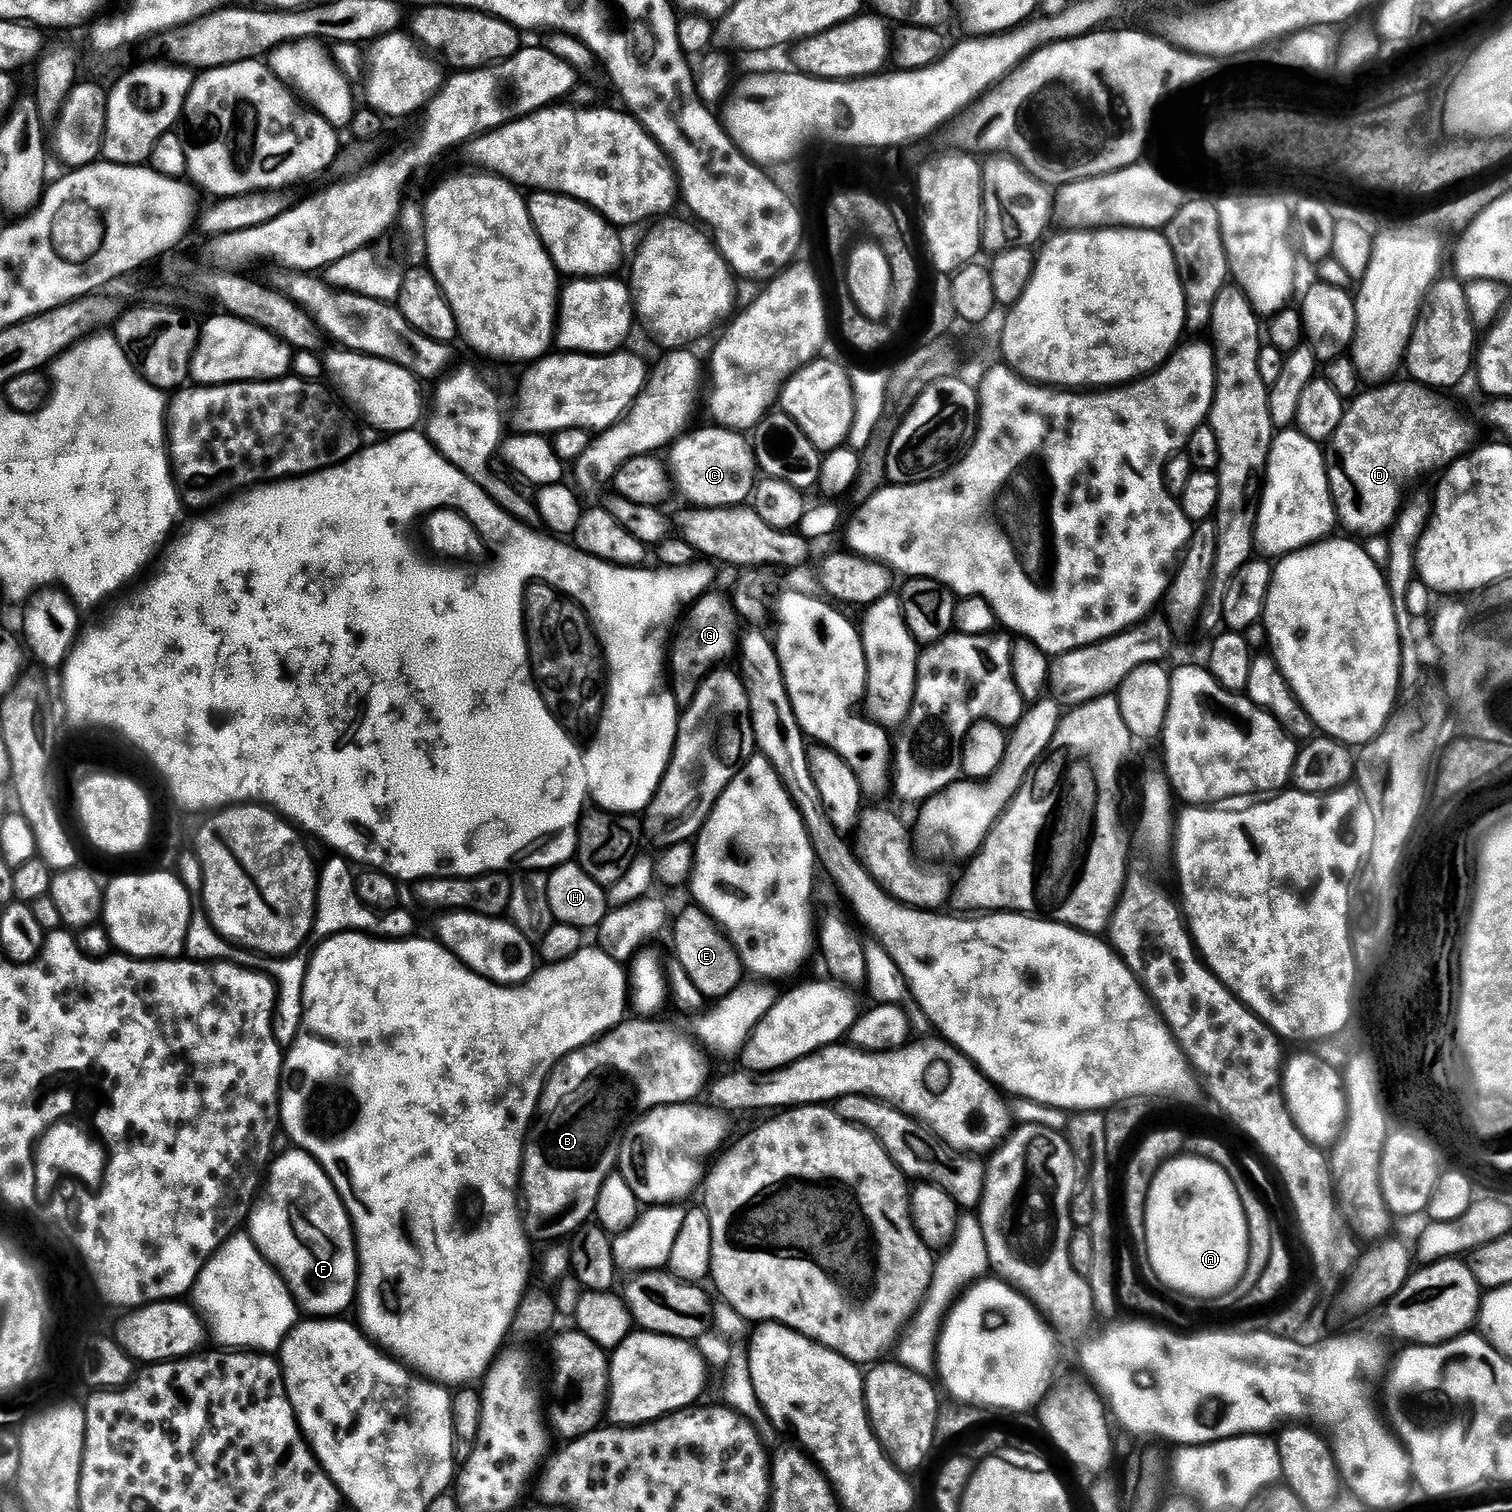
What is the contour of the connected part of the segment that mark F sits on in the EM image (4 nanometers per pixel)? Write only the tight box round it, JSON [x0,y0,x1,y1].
[246,1150,360,1318]

